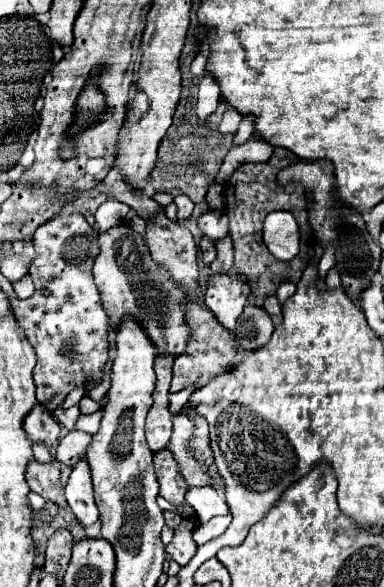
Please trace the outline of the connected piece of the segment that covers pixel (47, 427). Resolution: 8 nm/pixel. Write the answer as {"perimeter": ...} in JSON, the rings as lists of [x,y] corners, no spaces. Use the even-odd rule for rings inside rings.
{"perimeter":[[[34,405],[34,409],[26,415],[24,431],[32,441],[46,445],[52,445],[60,439],[60,425],[42,405]]]}

